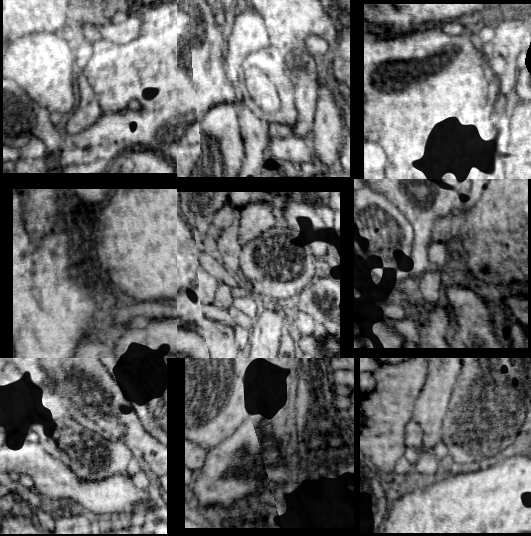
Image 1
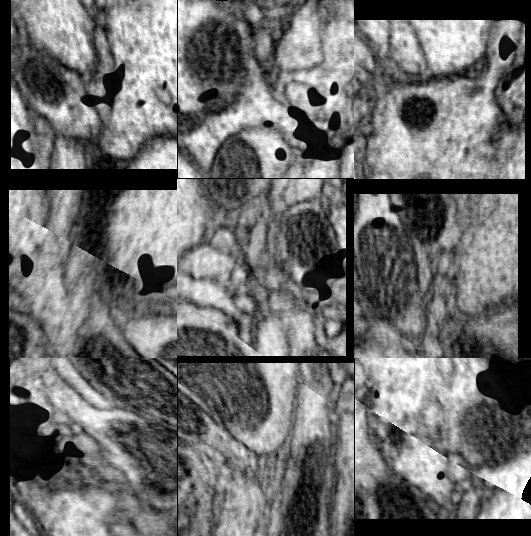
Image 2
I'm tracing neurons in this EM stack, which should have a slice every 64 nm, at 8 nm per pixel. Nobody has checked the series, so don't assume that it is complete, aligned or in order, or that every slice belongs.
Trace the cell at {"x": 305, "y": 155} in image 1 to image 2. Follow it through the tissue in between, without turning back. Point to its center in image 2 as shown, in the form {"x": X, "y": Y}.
{"x": 184, "y": 55}

